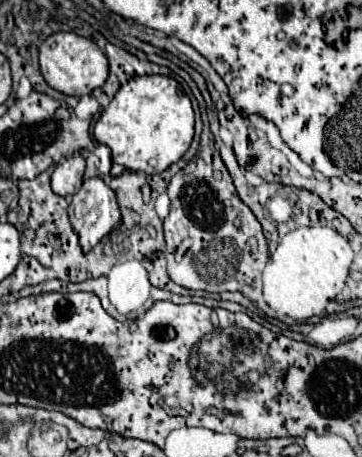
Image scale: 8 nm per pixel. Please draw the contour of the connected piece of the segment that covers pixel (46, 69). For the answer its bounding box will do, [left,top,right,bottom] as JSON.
[40,32,108,96]

